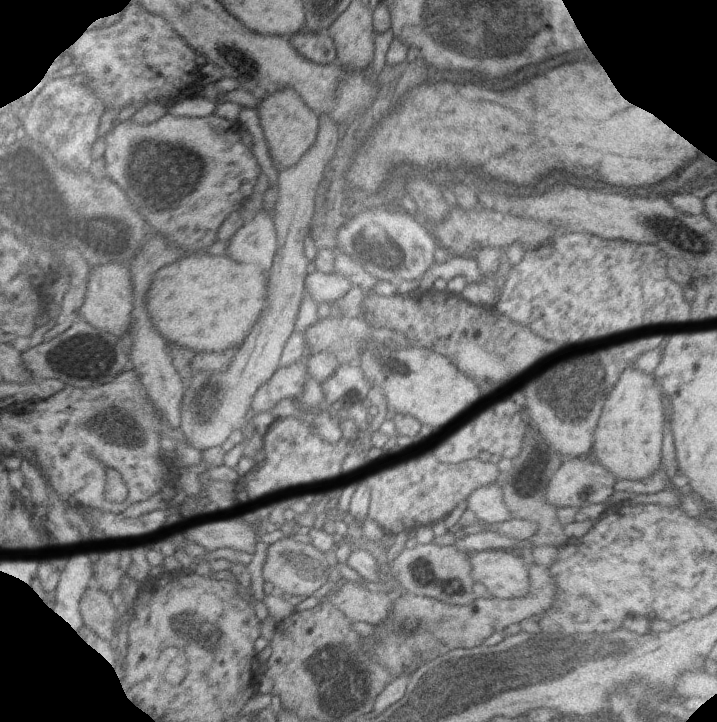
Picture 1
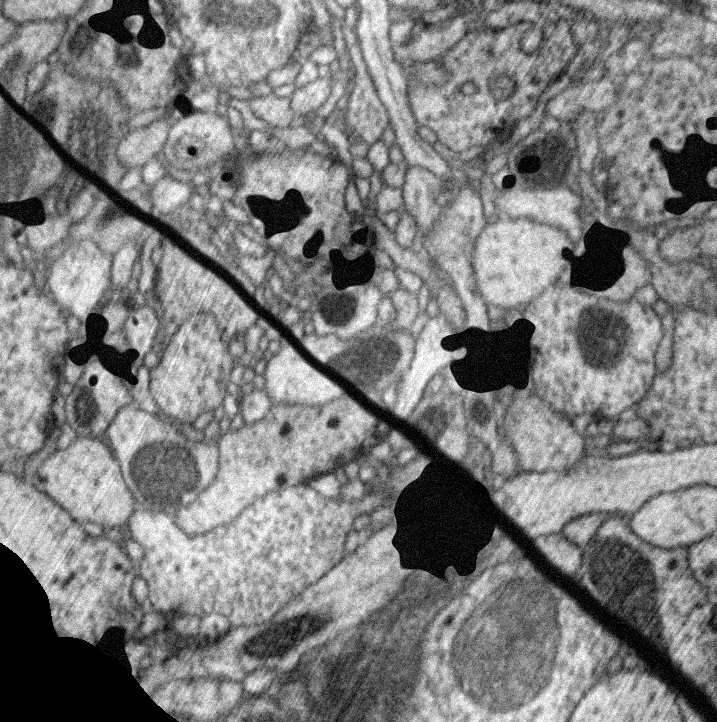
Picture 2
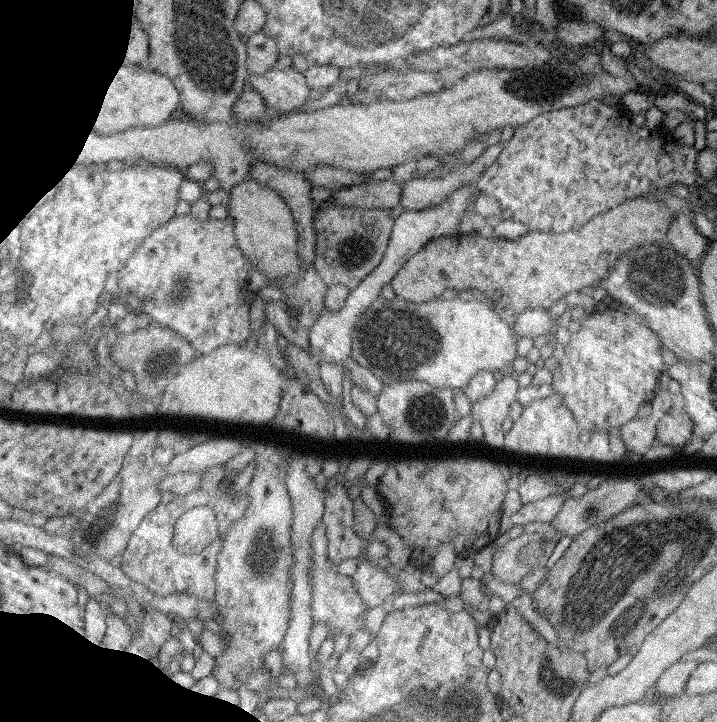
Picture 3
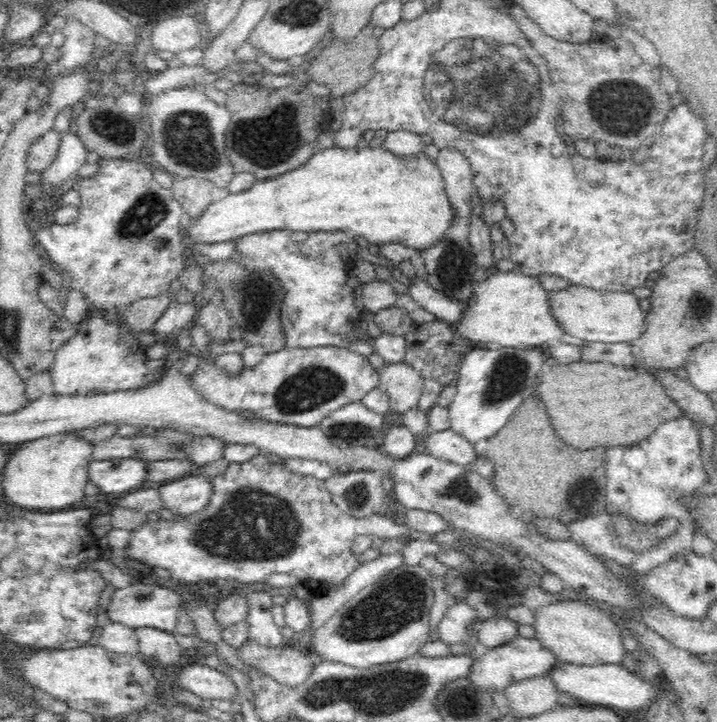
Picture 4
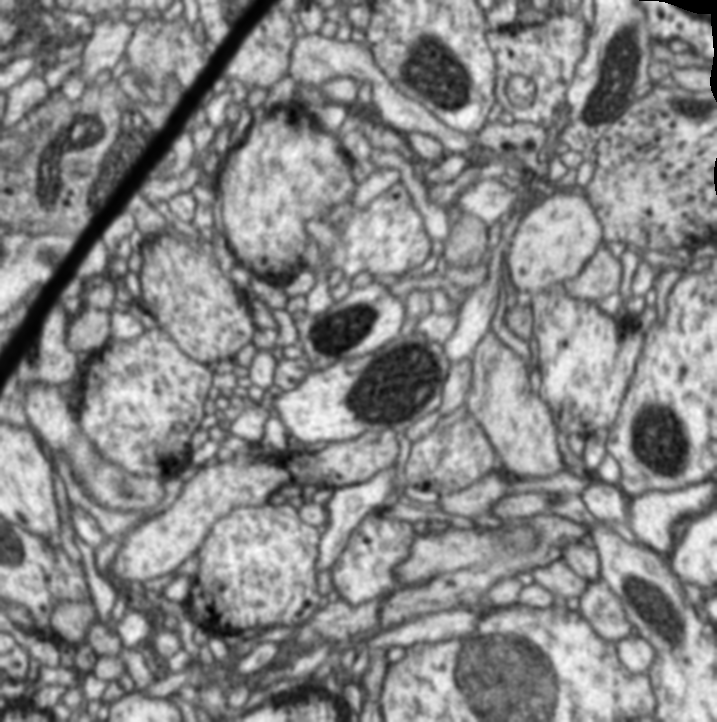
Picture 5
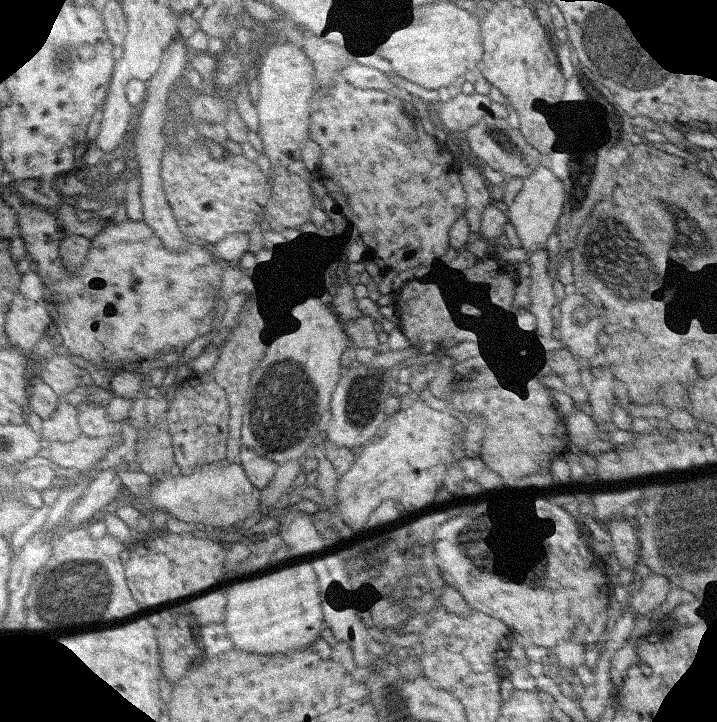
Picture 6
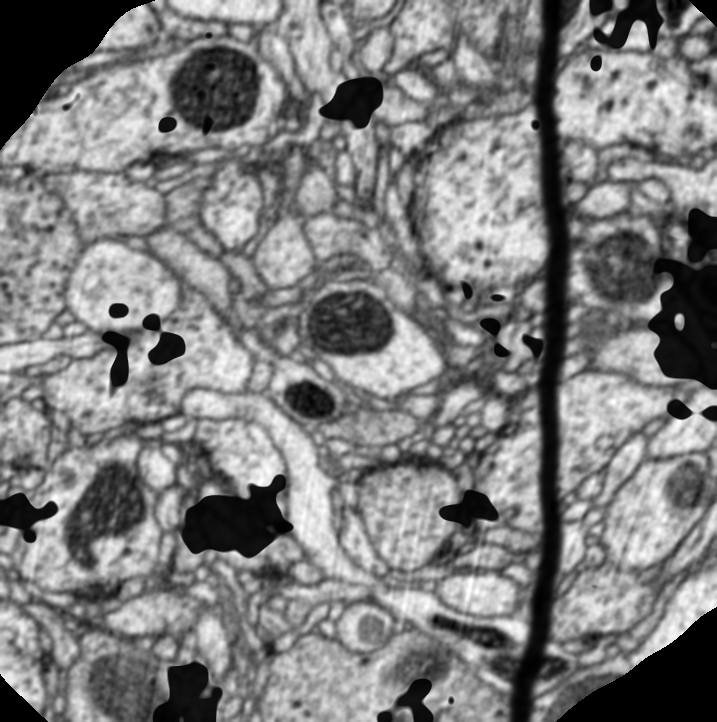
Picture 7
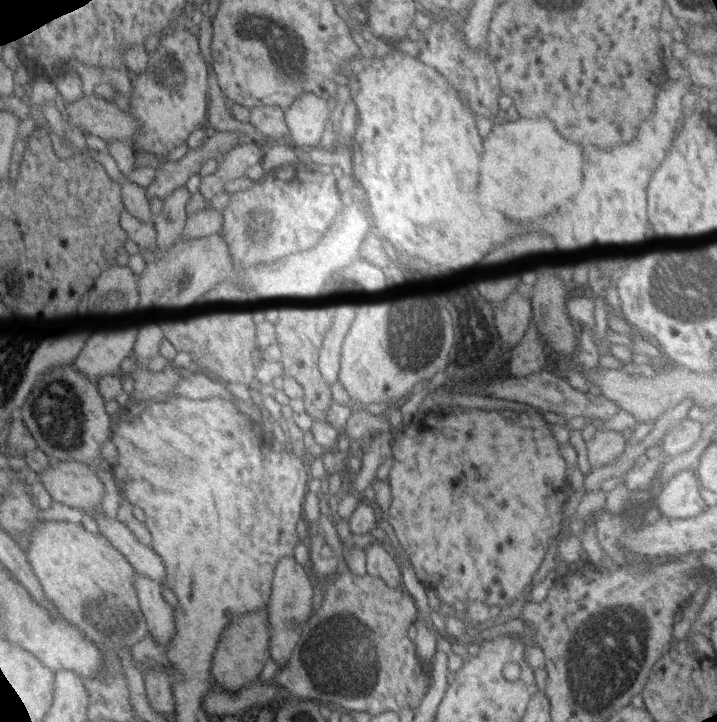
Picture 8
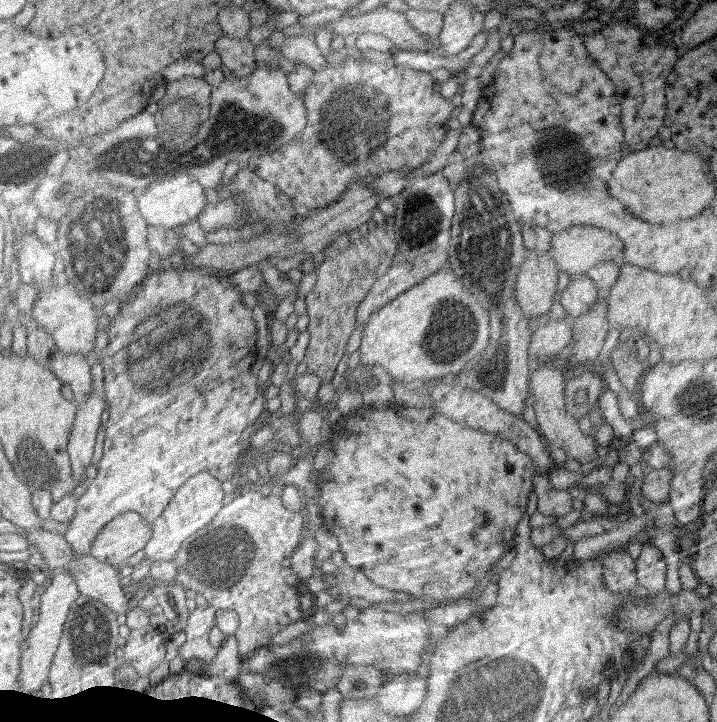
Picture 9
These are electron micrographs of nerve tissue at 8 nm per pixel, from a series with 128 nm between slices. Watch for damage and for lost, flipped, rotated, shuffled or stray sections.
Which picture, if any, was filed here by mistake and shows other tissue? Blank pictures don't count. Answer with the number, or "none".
4

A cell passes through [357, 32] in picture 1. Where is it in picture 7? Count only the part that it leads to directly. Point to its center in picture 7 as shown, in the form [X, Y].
[390, 105]

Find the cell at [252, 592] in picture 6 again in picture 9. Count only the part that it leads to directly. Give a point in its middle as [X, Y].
[662, 185]

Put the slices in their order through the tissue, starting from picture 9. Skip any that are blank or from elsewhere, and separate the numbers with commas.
9, 8, 7, 6, 5, 3, 2, 1

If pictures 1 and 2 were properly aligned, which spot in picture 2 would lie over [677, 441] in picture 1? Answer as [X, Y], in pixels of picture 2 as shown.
[61, 522]

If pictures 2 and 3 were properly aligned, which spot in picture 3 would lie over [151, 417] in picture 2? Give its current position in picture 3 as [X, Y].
[654, 334]

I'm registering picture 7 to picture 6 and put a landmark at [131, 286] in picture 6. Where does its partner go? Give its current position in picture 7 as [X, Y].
[509, 198]

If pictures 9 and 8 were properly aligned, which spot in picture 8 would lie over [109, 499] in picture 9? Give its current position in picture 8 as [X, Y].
[196, 625]

